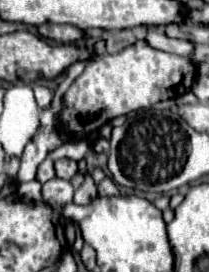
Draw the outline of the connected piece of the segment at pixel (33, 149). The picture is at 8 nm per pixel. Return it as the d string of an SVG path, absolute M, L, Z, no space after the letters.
M41 126L35 136L31 138L31 142L25 146L25 152L20 157L20 168L18 172L19 182L29 182L35 178L37 166L49 156L51 150L55 150L57 146L61 146L61 138L59 136L51 136L45 132L45 128Z

